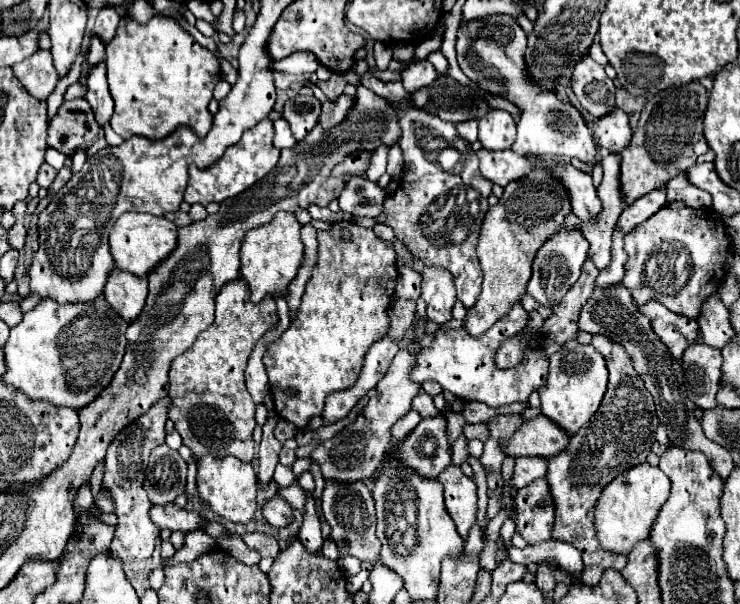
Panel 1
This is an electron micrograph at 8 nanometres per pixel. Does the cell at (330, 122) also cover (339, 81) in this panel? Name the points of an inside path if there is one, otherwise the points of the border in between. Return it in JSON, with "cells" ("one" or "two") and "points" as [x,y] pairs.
{"cells":"two","points":[[316,86],[320,88],[320,90],[322,90],[328,102],[336,102],[336,100],[344,93]]}

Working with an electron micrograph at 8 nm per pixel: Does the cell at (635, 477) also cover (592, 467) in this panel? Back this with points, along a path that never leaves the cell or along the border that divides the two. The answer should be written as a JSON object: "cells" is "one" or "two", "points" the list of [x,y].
{"cells":"two","points":[[595,524],[595,507],[600,496],[603,494],[604,488],[612,480],[615,480],[616,476],[647,461]]}

